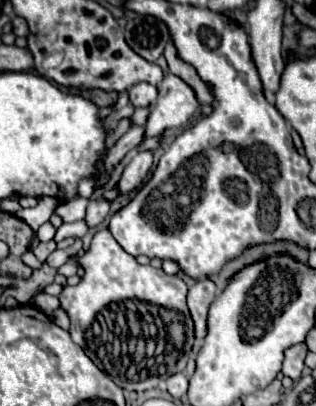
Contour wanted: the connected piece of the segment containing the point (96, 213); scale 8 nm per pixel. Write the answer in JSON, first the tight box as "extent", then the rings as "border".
{"extent":[84,198,110,228],"border":[[[94,198],[88,204],[88,210],[86,210],[86,218],[84,220],[86,220],[86,224],[90,228],[94,228],[94,226],[100,226],[102,224],[102,220],[108,216],[108,212],[110,212],[110,204],[106,200],[102,200],[102,198]]]}

